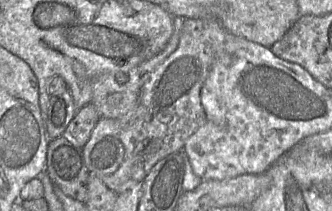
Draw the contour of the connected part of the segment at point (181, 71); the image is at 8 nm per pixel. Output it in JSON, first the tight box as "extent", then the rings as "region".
{"extent":[82,18,226,194],"region":[[[212,18],[183,19],[182,30],[180,33],[177,48],[152,73],[150,73],[147,76],[146,80],[144,81],[141,87],[138,105],[135,108],[135,110],[117,119],[101,118],[96,124],[95,128],[92,131],[89,141],[82,148],[83,156],[85,159],[86,166],[89,170],[89,173],[94,173],[109,189],[119,194],[136,185],[140,184],[142,186],[147,173],[159,160],[165,158],[170,154],[180,152],[183,150],[187,139],[190,136],[192,136],[201,126],[205,125],[207,122],[207,117],[201,105],[201,100],[200,100],[201,87],[215,59],[216,52],[221,50],[221,44],[224,43],[225,34],[226,34],[226,31],[224,30],[224,27],[216,19],[212,19]]]}

